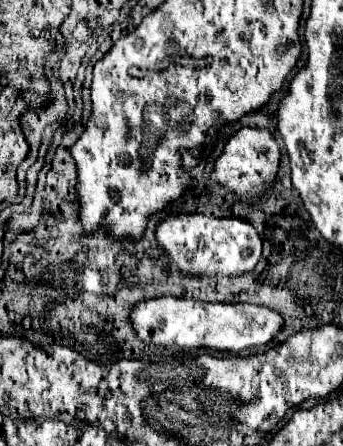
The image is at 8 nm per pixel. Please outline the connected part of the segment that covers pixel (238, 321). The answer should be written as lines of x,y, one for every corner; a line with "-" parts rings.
157,297
139,303
133,313
131,321
135,333
145,343
155,345
175,345
185,351
193,349
217,349
217,351
231,351
237,353
241,349
267,345
277,337
285,319
279,311
251,305
251,303
205,303
195,299
181,299
181,297

